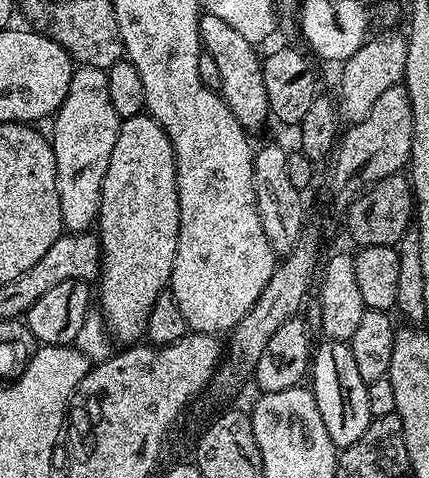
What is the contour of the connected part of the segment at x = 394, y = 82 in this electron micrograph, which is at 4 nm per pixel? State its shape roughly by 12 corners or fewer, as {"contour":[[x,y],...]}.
{"contour":[[367,40],[342,63],[337,109],[363,122],[403,82],[407,40]]}

